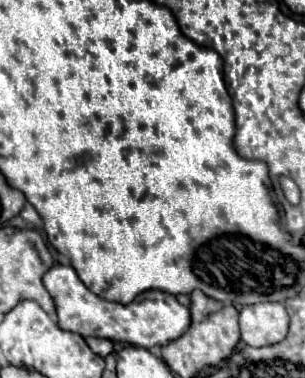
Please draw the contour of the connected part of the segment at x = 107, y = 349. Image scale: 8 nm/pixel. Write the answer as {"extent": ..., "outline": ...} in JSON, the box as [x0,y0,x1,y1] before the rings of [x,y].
{"extent":[86,338,114,356],"outline":[[[86,338],[86,344],[90,346],[92,352],[96,352],[98,356],[108,356],[114,348],[112,348],[112,342],[110,340],[104,340],[104,338]]]}

